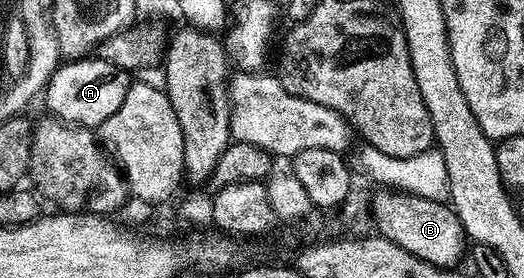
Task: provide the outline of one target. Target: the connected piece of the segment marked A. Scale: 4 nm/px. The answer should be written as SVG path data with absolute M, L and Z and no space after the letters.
M75 58L70 62L60 63L45 85L47 108L55 115L52 117L58 118L67 126L98 129L99 124L105 122L105 118L109 118L109 114L113 114L113 110L117 110L117 106L121 106L121 102L125 100L129 83L129 77L127 76L128 73L124 69L98 58Z

